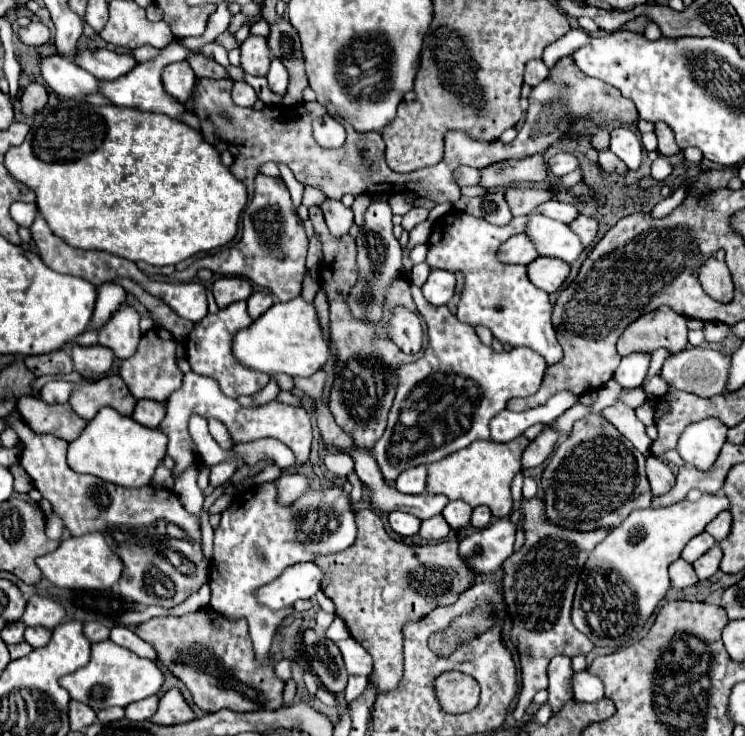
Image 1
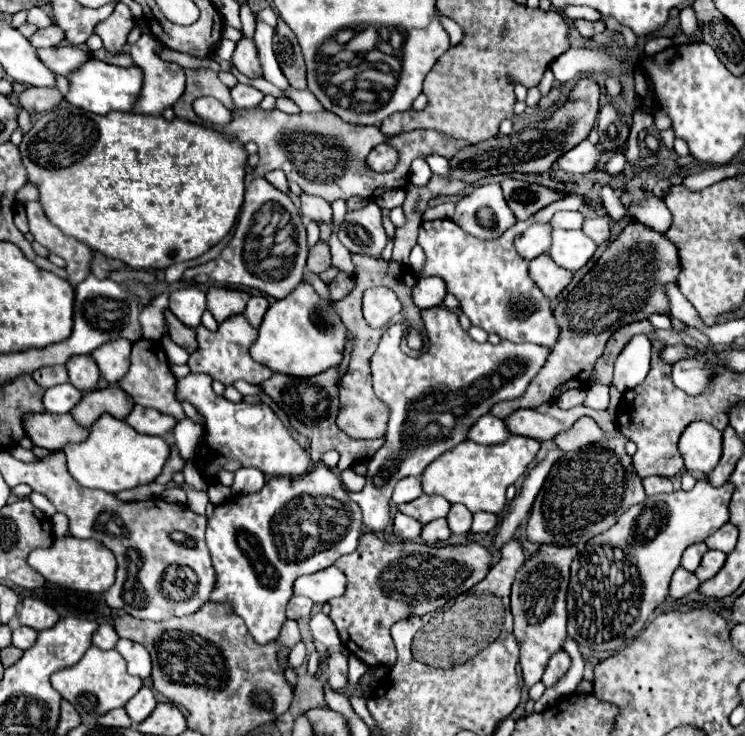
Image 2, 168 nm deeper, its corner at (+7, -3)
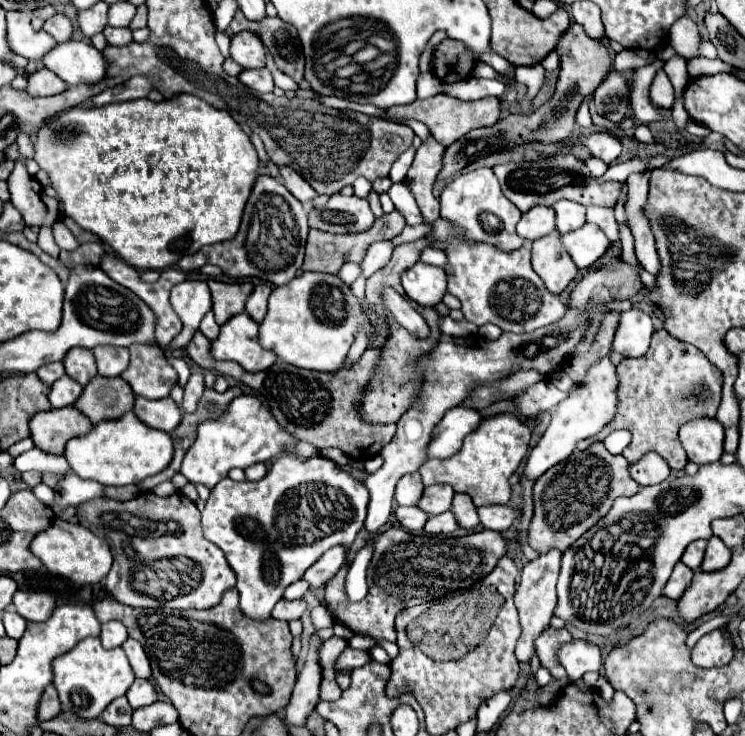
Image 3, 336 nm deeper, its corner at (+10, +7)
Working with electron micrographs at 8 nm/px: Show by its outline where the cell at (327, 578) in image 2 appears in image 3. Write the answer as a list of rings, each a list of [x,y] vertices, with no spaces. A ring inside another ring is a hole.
[[[341,545],[329,549],[329,551],[325,553],[325,557],[321,557],[315,565],[311,565],[311,567],[305,571],[303,581],[307,581],[313,591],[325,587],[325,583],[331,581],[331,579],[337,575],[337,571],[341,569],[341,565],[343,565],[343,561],[345,561],[345,551],[347,551],[347,547],[341,547]]]

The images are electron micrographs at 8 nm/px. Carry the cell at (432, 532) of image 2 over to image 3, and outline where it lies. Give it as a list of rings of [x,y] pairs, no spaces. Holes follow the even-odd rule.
[[[445,511],[445,513],[439,513],[439,515],[431,515],[429,521],[425,523],[425,531],[433,533],[433,535],[437,535],[437,533],[449,535],[455,529],[457,529],[457,521],[455,521],[451,511]]]

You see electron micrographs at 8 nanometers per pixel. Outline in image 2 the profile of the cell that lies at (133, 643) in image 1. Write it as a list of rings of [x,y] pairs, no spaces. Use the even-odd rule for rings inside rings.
[[[120,639],[116,645],[116,651],[126,659],[128,671],[140,679],[150,677],[150,655],[144,651],[140,643],[132,643],[128,639]]]

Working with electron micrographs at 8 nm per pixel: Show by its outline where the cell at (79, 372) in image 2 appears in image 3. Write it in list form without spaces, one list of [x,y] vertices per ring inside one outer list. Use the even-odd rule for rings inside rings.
[[[71,349],[65,359],[65,373],[79,381],[81,385],[87,385],[95,375],[97,375],[97,365],[95,365],[95,357],[89,349]]]

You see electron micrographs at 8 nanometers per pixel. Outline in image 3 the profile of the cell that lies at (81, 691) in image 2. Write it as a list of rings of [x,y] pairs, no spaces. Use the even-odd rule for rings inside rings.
[[[99,637],[79,641],[79,645],[53,661],[53,685],[59,693],[63,711],[71,711],[85,719],[99,719],[103,709],[117,697],[125,695],[133,685],[135,673],[121,647],[103,649]]]

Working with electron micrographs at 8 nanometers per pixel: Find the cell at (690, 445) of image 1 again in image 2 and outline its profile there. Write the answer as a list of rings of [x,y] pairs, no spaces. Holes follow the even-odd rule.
[[[694,421],[682,433],[678,449],[688,471],[710,473],[722,455],[722,433],[706,421]]]

